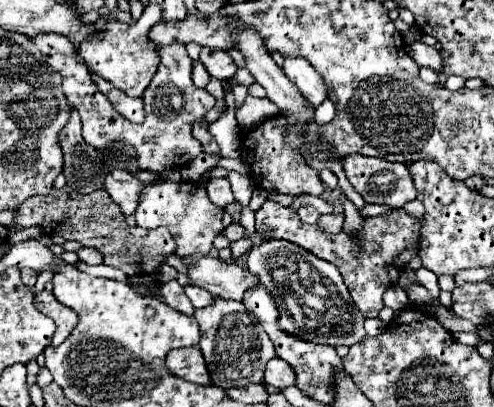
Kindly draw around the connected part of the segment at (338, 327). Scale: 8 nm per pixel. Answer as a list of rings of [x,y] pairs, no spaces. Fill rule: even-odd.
[[[268,240],[260,246],[254,246],[248,254],[246,268],[252,270],[254,276],[258,276],[260,284],[268,288],[268,292],[274,296],[276,306],[280,310],[280,328],[288,330],[290,334],[296,334],[298,338],[316,342],[316,344],[330,344],[330,346],[352,346],[360,342],[360,338],[366,336],[364,332],[364,316],[360,310],[356,310],[350,292],[338,272],[338,268],[332,262],[326,262],[322,258],[316,258],[304,248],[298,248],[292,242],[286,240]],[[306,264],[316,268],[326,280],[330,280],[338,288],[338,296],[342,298],[340,302],[334,302],[330,296],[320,298],[318,294],[312,294],[312,290],[306,290],[302,284],[302,278],[306,276]]]

